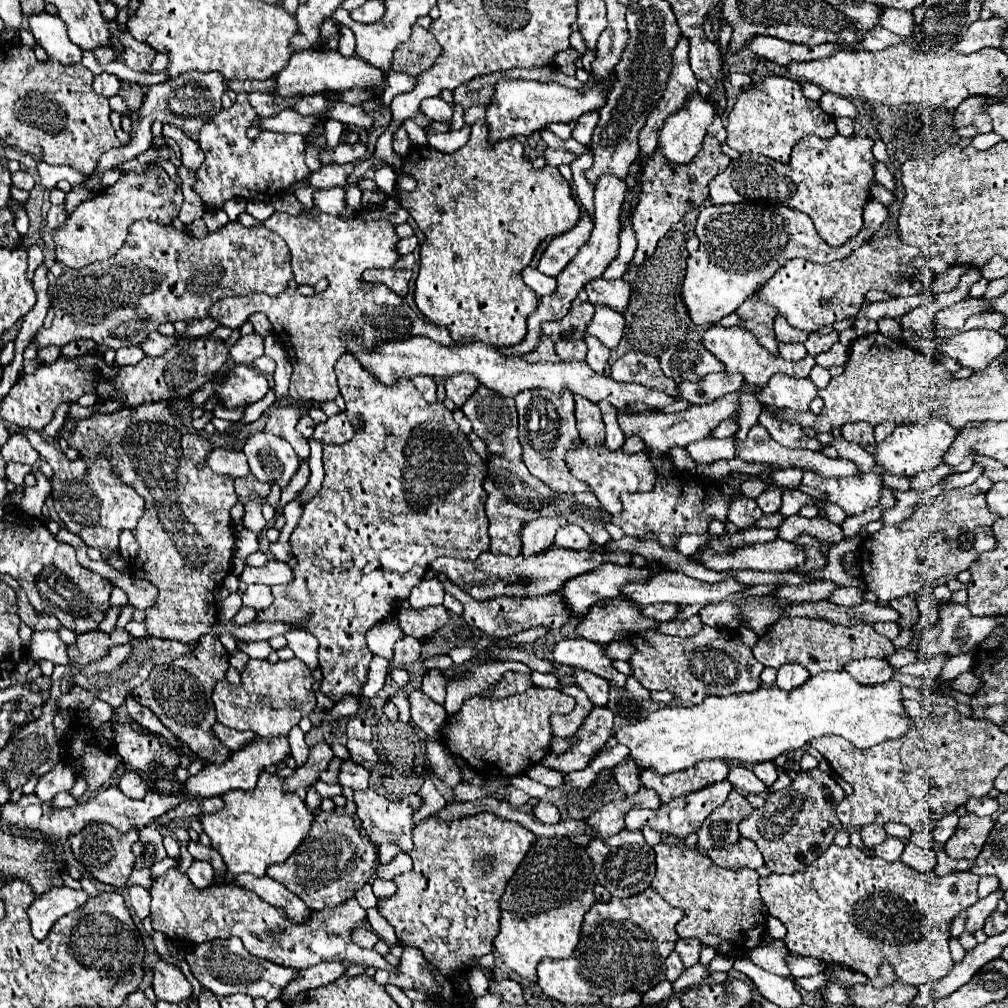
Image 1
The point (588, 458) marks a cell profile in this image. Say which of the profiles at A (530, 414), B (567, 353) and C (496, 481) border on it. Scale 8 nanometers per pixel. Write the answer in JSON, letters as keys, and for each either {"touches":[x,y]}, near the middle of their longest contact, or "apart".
{"A":{"touches":[570,469]},"B":"apart","C":{"touches":[601,504]}}

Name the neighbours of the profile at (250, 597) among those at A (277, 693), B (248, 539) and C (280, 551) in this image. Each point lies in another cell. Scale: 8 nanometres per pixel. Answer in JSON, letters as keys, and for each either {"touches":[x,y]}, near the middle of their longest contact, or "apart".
{"A":"apart","B":"apart","C":"apart"}

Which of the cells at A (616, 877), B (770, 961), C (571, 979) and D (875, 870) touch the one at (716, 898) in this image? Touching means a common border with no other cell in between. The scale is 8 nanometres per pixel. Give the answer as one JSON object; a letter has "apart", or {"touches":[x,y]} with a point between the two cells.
{"A":{"touches":[655,865]},"B":{"touches":[753,948]},"C":{"touches":[672,906]},"D":{"touches":[761,897]}}

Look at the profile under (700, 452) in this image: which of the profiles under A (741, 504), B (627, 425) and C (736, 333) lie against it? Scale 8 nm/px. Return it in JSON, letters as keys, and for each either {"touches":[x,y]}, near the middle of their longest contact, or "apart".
{"A":"apart","B":{"touches":[696,440]},"C":"apart"}

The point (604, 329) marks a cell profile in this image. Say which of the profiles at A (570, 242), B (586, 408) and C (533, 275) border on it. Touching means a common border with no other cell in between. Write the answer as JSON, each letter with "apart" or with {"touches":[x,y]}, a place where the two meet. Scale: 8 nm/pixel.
{"A":"apart","B":"apart","C":"apart"}

